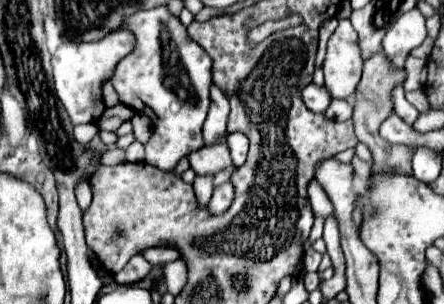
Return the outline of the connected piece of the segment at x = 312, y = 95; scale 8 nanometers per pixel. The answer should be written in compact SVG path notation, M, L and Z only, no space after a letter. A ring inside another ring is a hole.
M309 84L307 88L303 88L303 102L311 112L323 112L329 106L331 96L327 94L325 88L317 88L315 84Z

